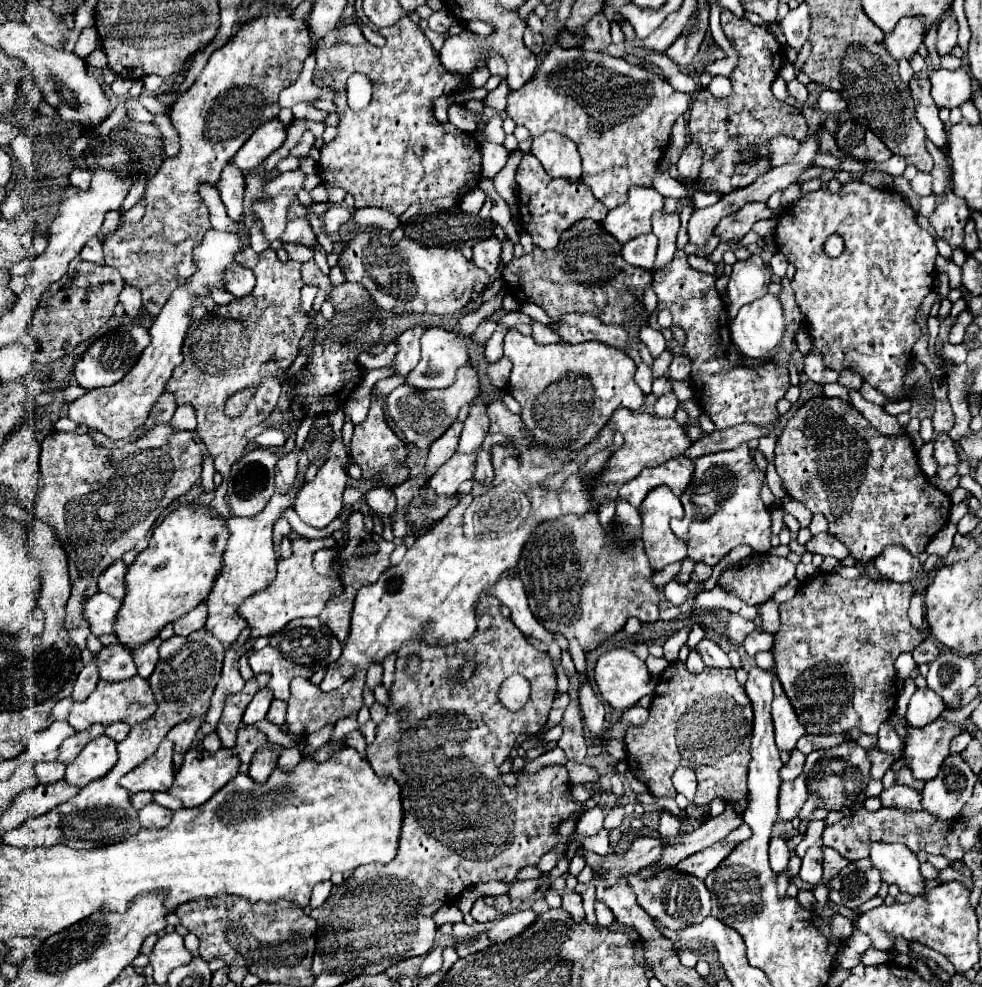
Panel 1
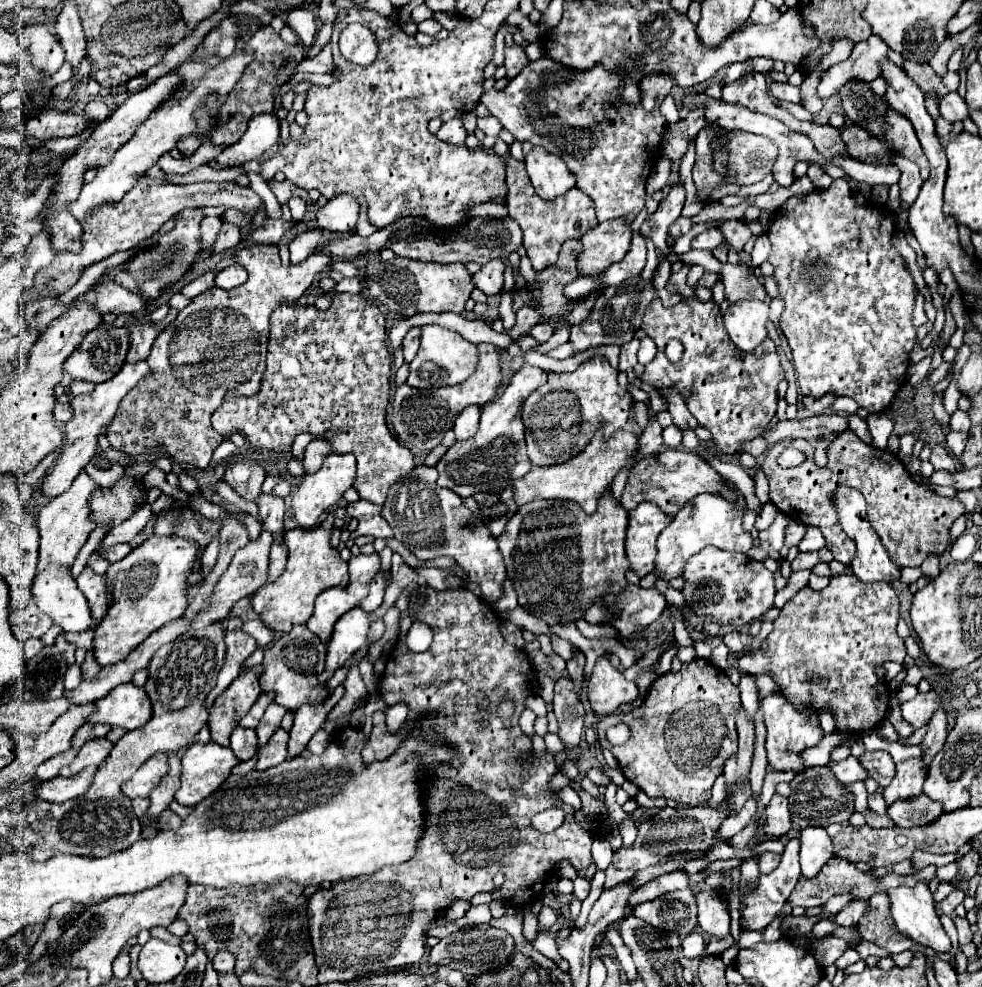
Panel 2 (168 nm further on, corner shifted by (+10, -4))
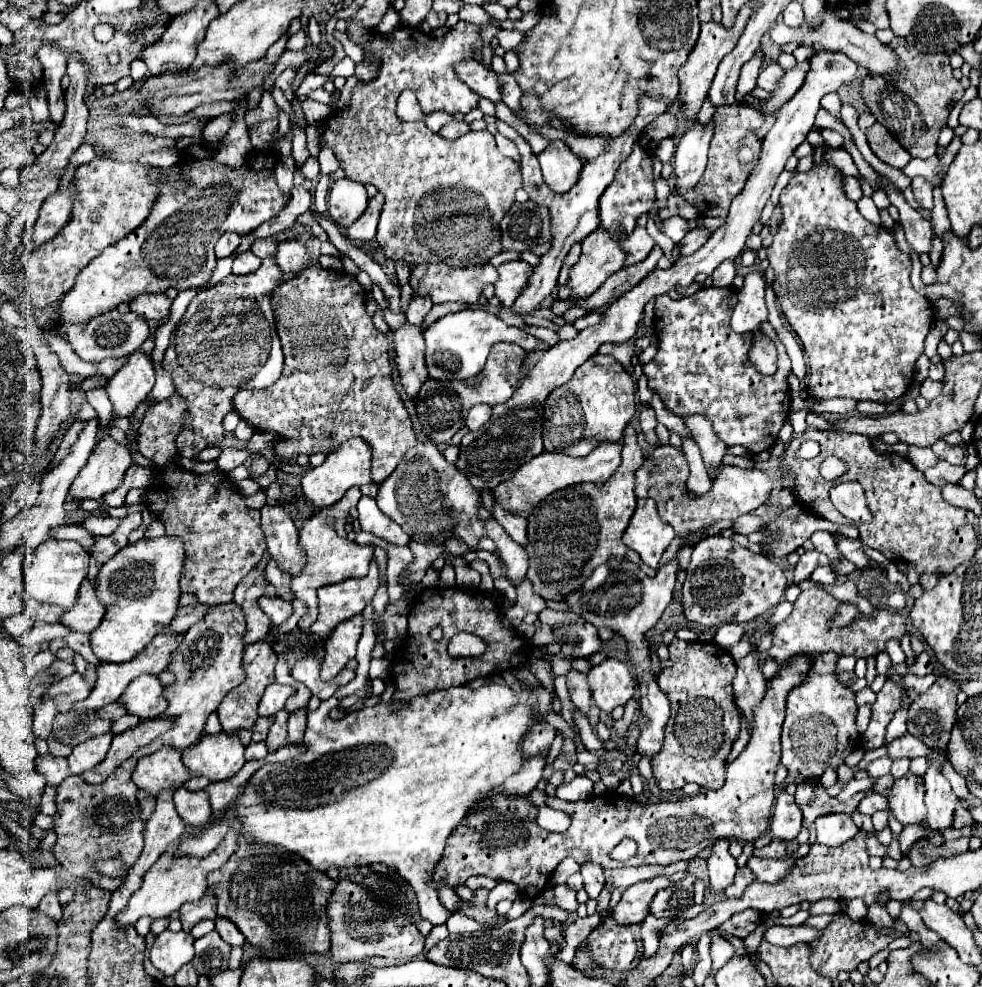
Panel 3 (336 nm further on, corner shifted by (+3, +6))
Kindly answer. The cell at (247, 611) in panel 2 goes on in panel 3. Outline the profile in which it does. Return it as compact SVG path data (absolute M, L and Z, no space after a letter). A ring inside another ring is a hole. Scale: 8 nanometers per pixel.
M261 597L259 599L259 607L269 615L269 619L273 621L273 625L285 623L291 617L291 613L293 613L291 603L289 601L283 601L283 599L277 599L277 597L273 599L273 603L271 603L271 599Z

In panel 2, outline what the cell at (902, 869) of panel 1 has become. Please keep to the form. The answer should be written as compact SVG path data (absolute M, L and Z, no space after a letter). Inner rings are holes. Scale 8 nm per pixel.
M916 883L914 887L906 887L906 885L894 887L888 891L888 897L890 897L892 919L902 935L910 937L918 945L932 947L934 951L940 951L940 953L946 953L952 947L948 935L946 935L946 931L944 931L944 927L934 911L934 899L932 899L932 893L930 893L926 883Z

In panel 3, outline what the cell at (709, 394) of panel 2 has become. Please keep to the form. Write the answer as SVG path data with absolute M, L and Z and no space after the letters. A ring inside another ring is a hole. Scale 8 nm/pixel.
M701 287L681 301L673 301L669 295L657 297L657 355L643 365L643 373L649 377L649 389L661 397L667 411L677 417L705 415L725 445L743 445L757 455L773 447L779 429L789 417L791 393L787 375L791 359L771 323L765 321L761 331L769 333L769 339L777 345L779 371L771 377L761 375L747 357L753 335L735 333L729 327L733 305L735 287Z

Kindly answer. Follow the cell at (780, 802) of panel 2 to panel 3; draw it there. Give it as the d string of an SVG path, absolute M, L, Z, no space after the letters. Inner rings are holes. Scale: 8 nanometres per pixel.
M781 791L775 801L773 817L771 817L771 831L781 841L791 841L801 831L801 809L797 807L793 795Z

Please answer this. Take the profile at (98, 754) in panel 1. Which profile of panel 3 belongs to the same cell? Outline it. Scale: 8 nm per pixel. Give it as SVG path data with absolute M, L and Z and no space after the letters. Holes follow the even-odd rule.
M111 733L89 739L85 743L79 743L77 747L73 747L73 753L67 757L71 773L85 773L85 771L93 769L95 765L99 765L107 755L109 745L111 745Z

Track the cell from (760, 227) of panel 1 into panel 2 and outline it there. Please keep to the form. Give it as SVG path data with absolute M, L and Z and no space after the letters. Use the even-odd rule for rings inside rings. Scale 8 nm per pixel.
M726 221L726 223L720 225L720 229L722 229L722 233L726 235L726 241L728 241L736 251L742 251L744 243L752 237L750 229L748 229L744 223L740 223L740 221Z

